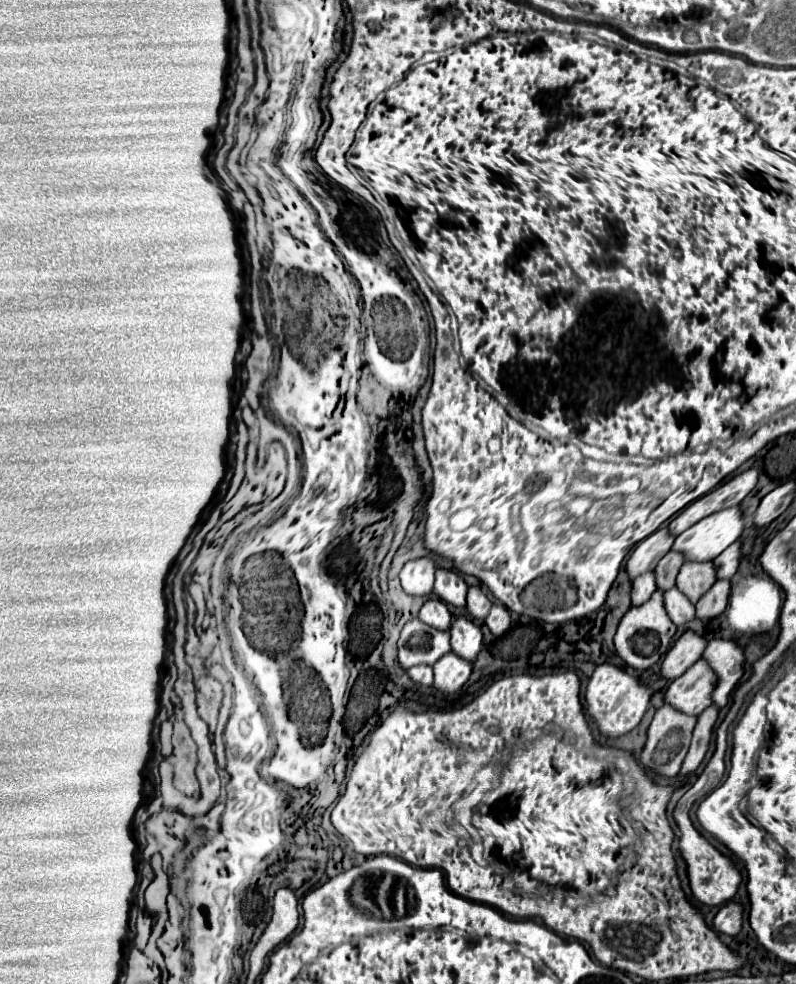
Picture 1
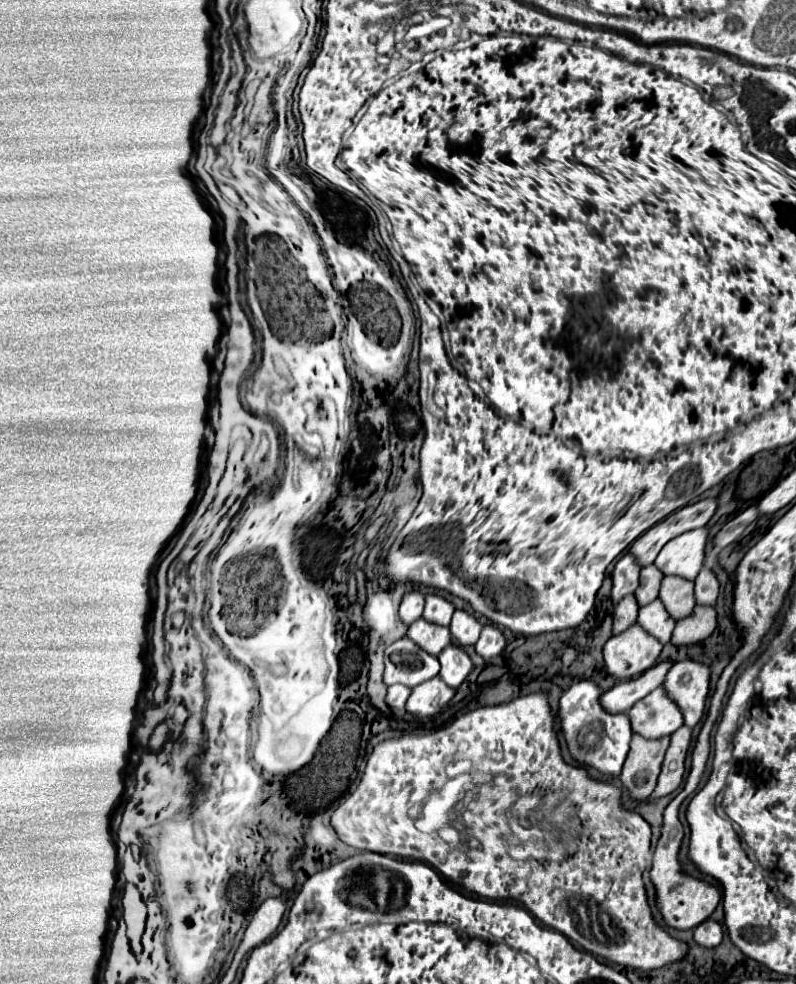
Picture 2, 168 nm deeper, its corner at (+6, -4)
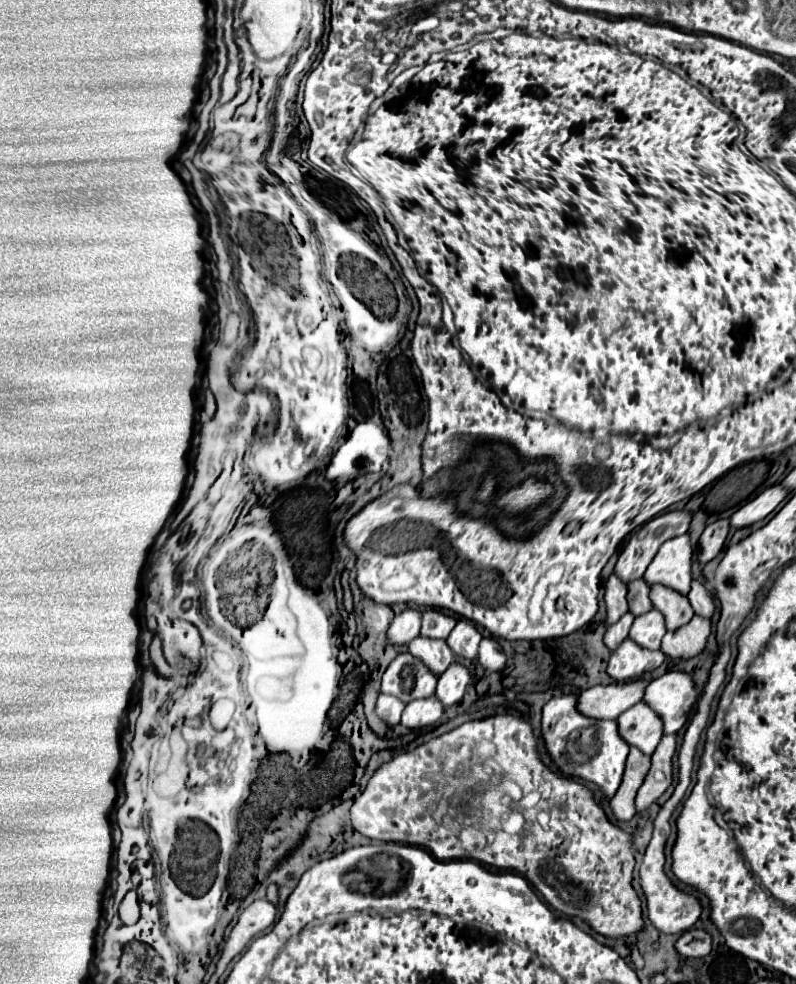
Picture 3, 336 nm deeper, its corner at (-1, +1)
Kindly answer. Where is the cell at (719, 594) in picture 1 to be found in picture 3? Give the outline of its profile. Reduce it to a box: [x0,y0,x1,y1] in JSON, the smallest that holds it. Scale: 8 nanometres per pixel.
[661,616,711,658]

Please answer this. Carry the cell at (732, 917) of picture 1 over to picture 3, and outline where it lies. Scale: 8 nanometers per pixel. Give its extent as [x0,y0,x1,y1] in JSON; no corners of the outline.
[675,928,711,958]

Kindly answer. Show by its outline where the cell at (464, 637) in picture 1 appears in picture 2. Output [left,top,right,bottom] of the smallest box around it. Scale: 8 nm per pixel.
[438,645,472,689]

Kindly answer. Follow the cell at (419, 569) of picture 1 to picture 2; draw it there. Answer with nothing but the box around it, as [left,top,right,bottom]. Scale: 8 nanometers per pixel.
[400,591,424,625]

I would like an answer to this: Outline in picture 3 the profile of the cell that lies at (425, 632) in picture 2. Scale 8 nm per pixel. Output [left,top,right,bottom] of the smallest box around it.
[409,636,455,676]

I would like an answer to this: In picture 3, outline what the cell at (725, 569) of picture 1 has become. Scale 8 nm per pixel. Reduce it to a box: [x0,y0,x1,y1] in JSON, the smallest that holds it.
[687,580,715,618]

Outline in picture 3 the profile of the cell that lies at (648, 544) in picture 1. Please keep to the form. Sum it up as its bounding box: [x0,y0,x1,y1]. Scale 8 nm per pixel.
[605,574,629,624]

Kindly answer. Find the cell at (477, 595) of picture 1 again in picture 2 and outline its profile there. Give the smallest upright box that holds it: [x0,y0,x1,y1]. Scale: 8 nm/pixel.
[450,611,482,647]

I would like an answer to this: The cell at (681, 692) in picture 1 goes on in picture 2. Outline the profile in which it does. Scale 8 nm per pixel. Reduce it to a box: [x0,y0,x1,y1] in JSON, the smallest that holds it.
[628,687,682,739]

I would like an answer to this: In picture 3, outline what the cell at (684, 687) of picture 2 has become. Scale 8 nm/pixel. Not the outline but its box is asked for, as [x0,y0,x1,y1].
[643,670,699,734]

